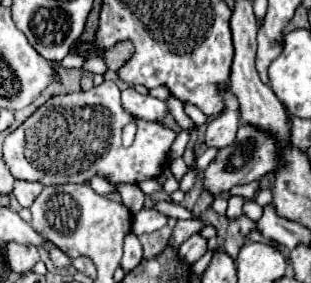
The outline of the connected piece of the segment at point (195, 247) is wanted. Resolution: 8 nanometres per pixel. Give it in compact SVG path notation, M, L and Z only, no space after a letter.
M193 235L193 237L189 237L189 239L179 247L177 257L179 257L183 263L193 265L193 263L197 263L197 261L205 255L205 251L207 251L207 241L205 241L201 235Z

